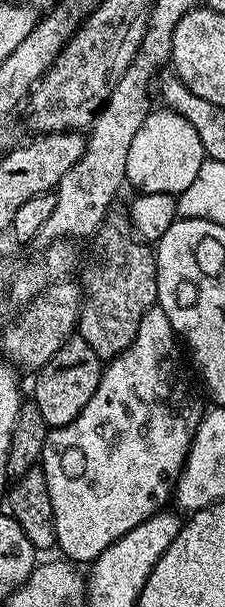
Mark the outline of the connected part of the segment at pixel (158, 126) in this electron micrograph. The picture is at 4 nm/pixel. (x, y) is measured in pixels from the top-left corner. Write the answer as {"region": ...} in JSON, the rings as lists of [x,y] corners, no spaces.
{"region":[[[158,107],[146,116],[144,123],[140,123],[140,131],[136,131],[132,138],[126,179],[129,188],[134,188],[138,193],[177,195],[192,187],[200,167],[207,159],[204,143],[200,143],[200,135],[196,135],[196,127],[192,127],[184,115]]]}

